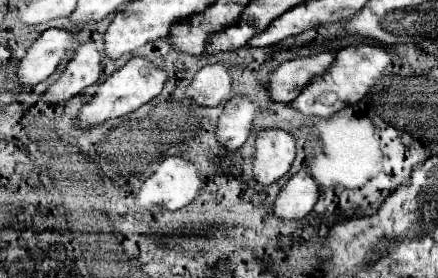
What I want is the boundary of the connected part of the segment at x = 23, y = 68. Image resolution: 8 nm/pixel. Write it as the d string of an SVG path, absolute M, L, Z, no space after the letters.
M51 28L43 32L27 50L27 54L21 58L17 68L17 84L29 86L39 84L45 78L49 78L61 58L69 52L73 52L79 46L75 36L65 30Z

